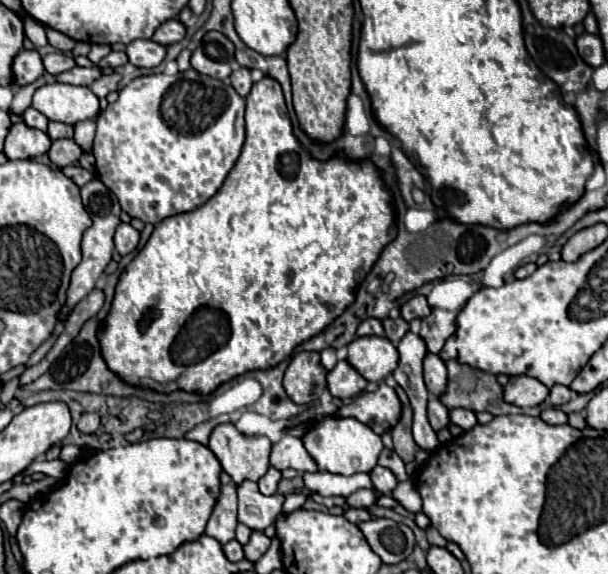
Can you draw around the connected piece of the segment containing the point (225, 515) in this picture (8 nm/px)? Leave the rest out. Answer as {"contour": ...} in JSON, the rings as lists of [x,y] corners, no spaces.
{"contour":[[[222,485],[218,501],[212,509],[212,515],[206,525],[206,535],[214,537],[222,545],[234,539],[234,529],[238,525],[238,513],[236,513],[236,487]]]}

